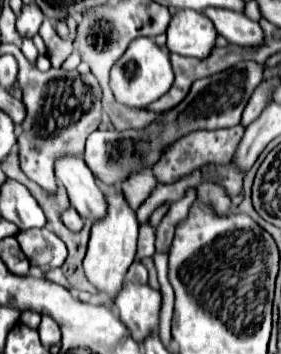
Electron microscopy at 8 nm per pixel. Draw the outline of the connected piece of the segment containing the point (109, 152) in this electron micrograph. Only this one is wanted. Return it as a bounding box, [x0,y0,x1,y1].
[84,62,262,186]

